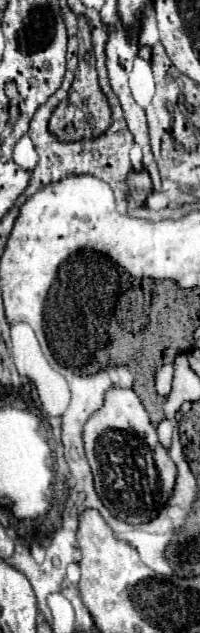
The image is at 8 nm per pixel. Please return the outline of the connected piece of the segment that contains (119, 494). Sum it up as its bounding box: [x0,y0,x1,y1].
[84,388,176,526]

